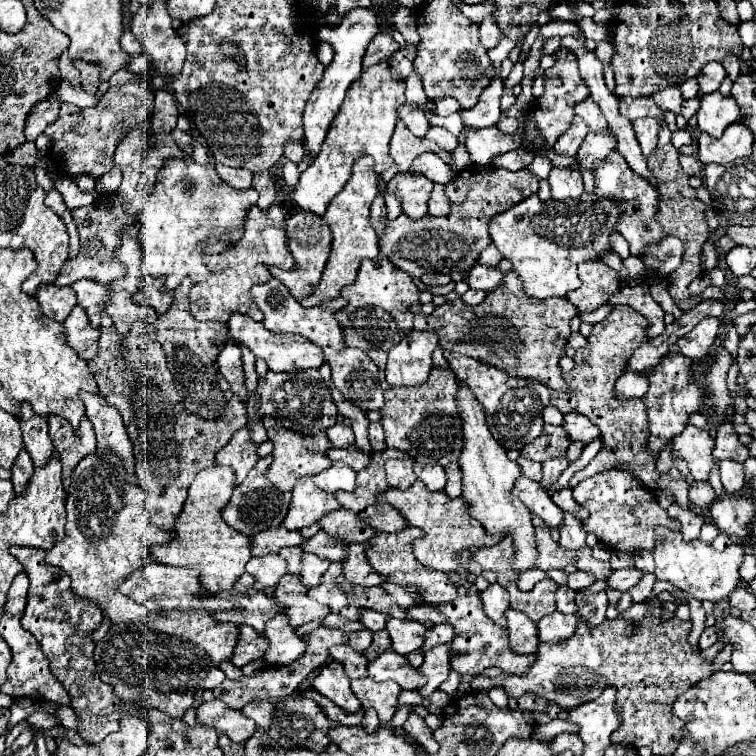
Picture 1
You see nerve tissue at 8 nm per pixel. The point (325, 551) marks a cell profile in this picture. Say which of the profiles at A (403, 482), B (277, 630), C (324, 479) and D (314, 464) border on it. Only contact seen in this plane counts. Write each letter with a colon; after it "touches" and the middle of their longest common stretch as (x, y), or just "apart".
A: apart
B: apart
C: apart
D: apart

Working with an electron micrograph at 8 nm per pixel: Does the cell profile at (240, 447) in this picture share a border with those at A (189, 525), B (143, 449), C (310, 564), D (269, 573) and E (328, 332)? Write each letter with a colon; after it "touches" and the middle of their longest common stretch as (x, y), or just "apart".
A: touches (230, 468)
B: touches (227, 442)
C: apart
D: apart
E: apart

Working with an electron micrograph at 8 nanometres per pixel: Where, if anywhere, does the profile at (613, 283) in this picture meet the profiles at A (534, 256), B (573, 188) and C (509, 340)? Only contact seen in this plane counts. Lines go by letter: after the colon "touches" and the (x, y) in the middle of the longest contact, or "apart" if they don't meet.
A: touches (579, 276)
B: apart
C: touches (573, 304)

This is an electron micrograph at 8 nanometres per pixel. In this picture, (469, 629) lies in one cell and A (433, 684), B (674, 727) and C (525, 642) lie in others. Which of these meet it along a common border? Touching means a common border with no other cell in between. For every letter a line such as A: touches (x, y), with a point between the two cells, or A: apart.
A: touches (449, 656)
B: touches (527, 668)
C: touches (512, 649)

